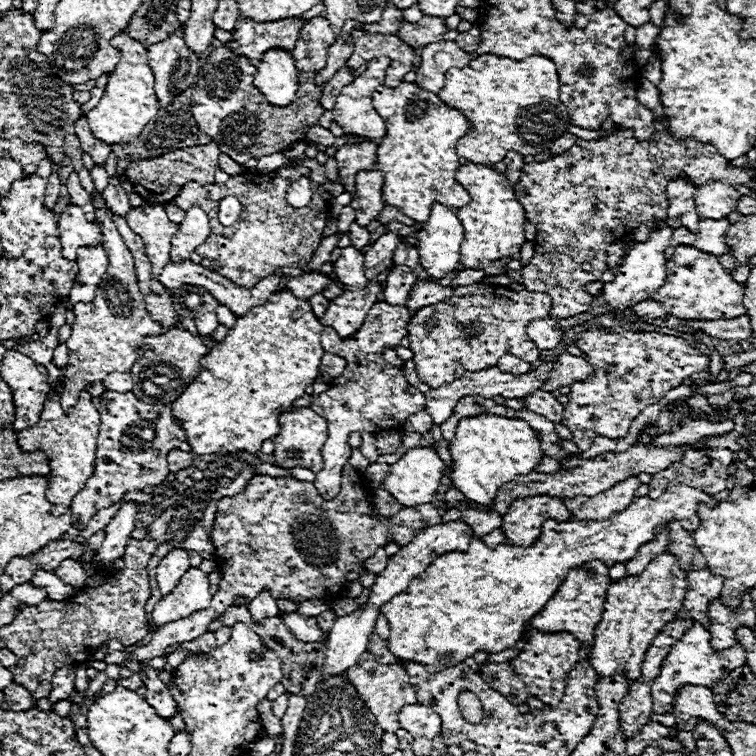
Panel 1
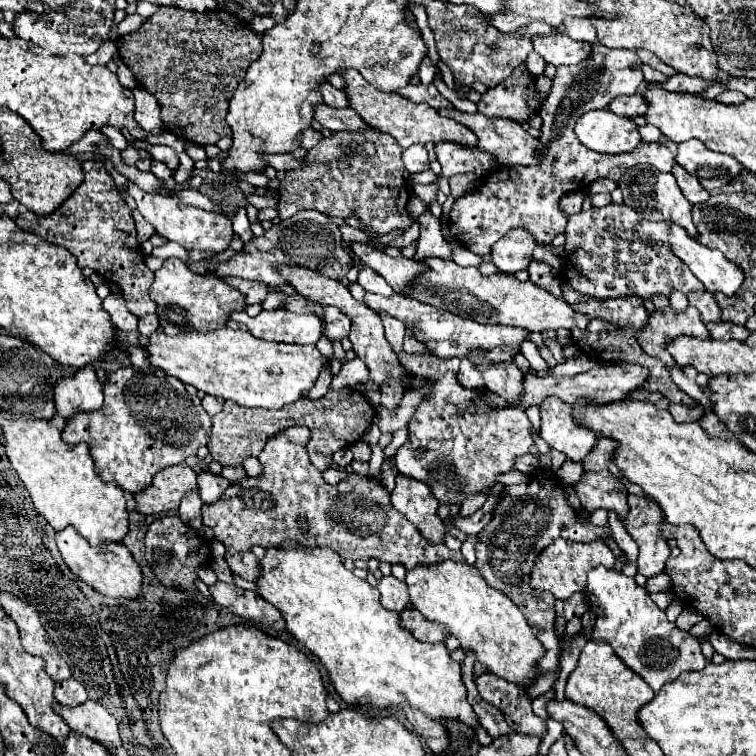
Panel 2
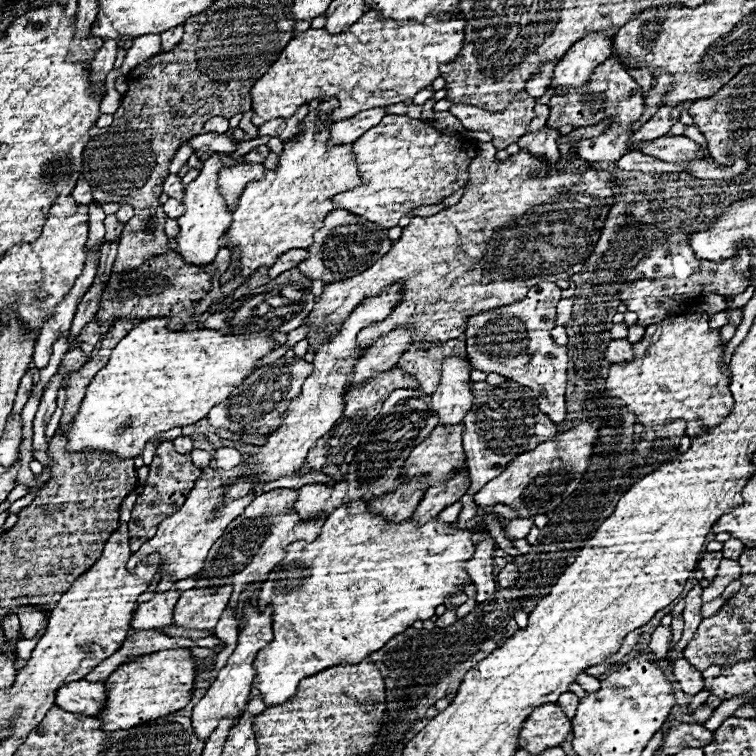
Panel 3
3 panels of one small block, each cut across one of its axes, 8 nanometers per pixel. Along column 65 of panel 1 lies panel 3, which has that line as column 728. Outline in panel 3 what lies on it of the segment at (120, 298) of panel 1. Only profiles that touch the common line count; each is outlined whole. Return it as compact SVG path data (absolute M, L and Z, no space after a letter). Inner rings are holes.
M694 308L686 316L680 316L674 320L666 318L658 324L646 326L644 336L636 344L632 344L634 360L610 366L602 394L620 398L624 402L626 410L636 416L638 424L650 426L650 428L670 424L674 420L690 422L698 418L698 410L702 408L702 404L714 394L714 390L716 392L726 390L728 380L730 380L730 372L720 370L720 358L722 358L726 344L720 346L720 332L710 332L708 320L710 320L708 314Z

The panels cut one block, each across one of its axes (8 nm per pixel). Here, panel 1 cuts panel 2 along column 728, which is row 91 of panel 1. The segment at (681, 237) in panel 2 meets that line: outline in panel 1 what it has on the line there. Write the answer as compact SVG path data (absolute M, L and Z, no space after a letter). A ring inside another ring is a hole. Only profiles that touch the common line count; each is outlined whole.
M282 48L266 52L266 56L262 56L262 64L258 64L254 86L270 104L288 106L298 90L298 68L292 54Z

